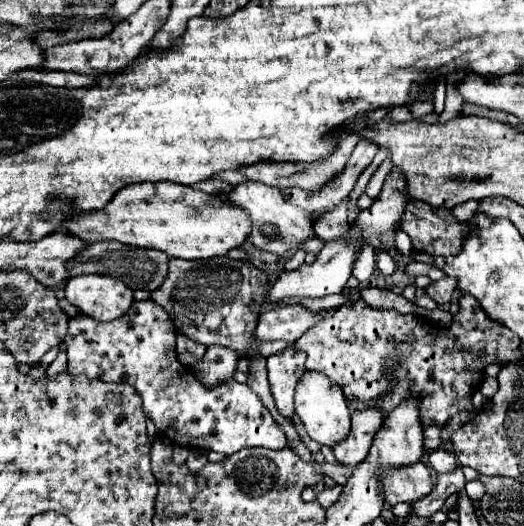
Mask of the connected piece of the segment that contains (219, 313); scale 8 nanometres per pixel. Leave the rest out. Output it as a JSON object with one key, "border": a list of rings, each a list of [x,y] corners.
{"border":[[[211,258],[211,260],[169,260],[169,274],[167,280],[153,290],[151,300],[155,300],[159,306],[163,306],[169,316],[175,320],[177,330],[187,334],[189,338],[205,344],[205,346],[229,346],[237,350],[245,360],[251,362],[247,372],[247,386],[259,396],[263,406],[271,412],[275,422],[281,426],[281,430],[287,436],[287,446],[309,466],[313,466],[317,472],[321,472],[321,464],[315,462],[313,452],[303,444],[299,438],[293,422],[283,416],[275,408],[275,400],[271,396],[271,388],[267,382],[267,368],[265,358],[261,356],[255,340],[255,326],[257,326],[257,312],[251,306],[251,302],[259,304],[263,300],[263,294],[267,290],[267,272],[255,268],[249,260],[233,260],[233,258]]]}

